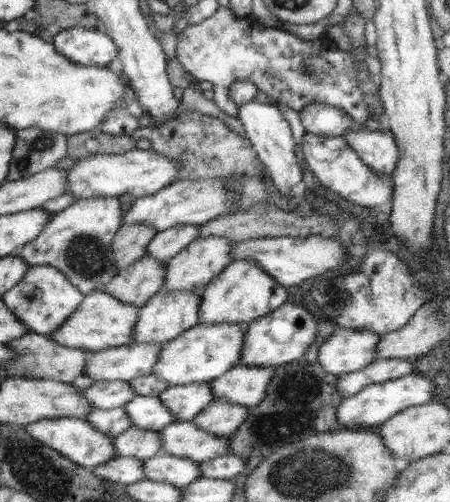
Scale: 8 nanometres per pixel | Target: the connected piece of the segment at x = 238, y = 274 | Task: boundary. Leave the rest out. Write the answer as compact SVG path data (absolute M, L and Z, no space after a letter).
M238 259L221 271L200 291L200 319L198 324L228 322L248 324L258 318L271 314L288 300L286 286L272 279L256 261Z

